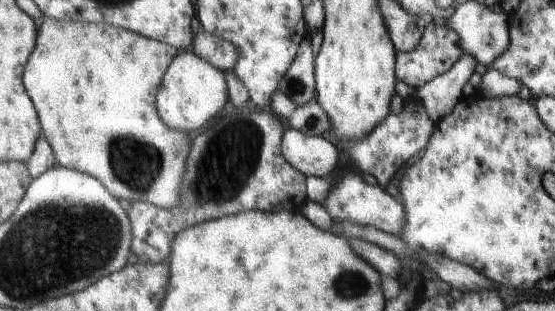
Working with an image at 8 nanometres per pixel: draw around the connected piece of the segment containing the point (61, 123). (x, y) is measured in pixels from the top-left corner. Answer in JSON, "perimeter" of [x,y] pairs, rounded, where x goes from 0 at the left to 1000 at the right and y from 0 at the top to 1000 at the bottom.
{"perimeter":[[[81,55],[76,68],[77,80],[70,100],[68,148],[56,180],[52,209],[47,215],[45,267],[49,293],[54,296],[63,338],[68,344],[79,424],[99,482],[105,521],[112,534],[178,572],[214,640],[225,640],[225,646],[234,646],[236,653],[263,646],[301,672],[324,656],[324,621],[337,550],[341,492],[344,492],[344,460],[337,447],[341,428],[312,415],[294,389],[292,370],[285,354],[285,305],[292,289],[299,235],[306,225],[308,206],[321,183],[326,161],[308,141],[267,122],[250,103],[205,84],[204,77],[114,68],[88,55]]]}

